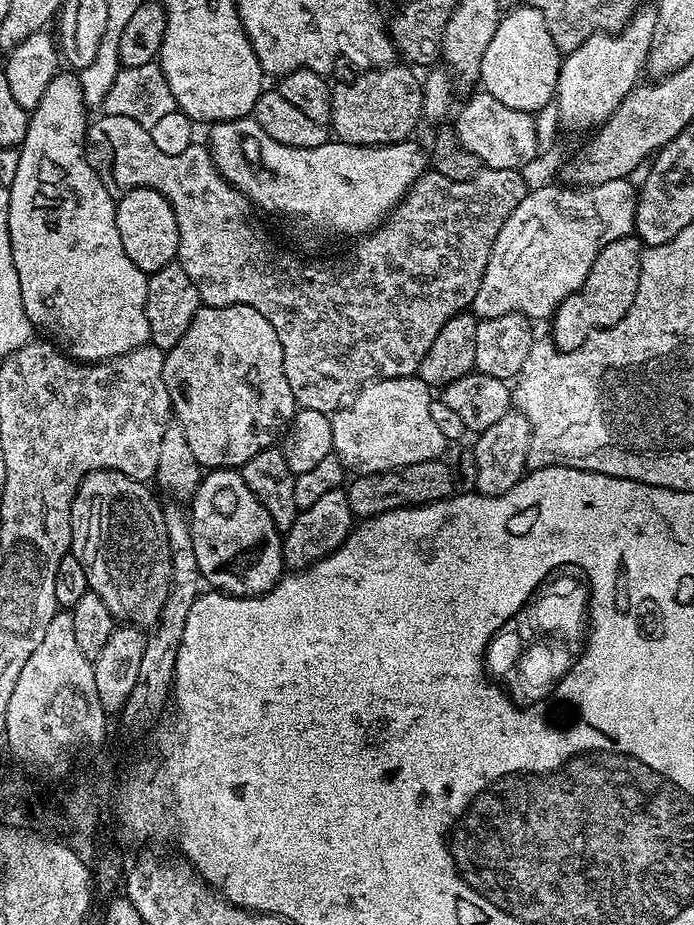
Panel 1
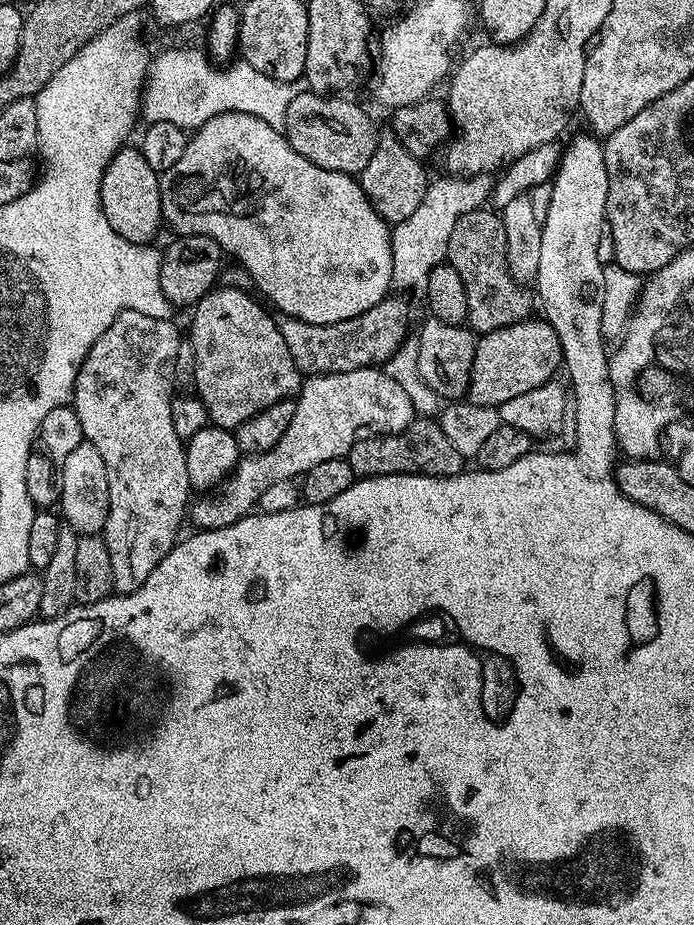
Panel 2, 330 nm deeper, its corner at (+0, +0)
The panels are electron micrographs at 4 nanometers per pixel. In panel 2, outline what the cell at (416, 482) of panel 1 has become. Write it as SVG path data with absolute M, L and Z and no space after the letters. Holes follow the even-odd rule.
M416 418L412 424L401 432L389 436L371 436L362 438L355 444L346 457L350 462L350 470L354 470L357 478L365 476L389 476L390 474L410 474L411 476L458 476L465 471L466 458L458 454L458 450L446 434L442 434L439 423L432 418Z

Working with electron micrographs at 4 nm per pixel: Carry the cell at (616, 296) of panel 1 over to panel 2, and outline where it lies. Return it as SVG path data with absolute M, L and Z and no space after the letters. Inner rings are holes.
M543 318L519 320L509 328L485 332L476 341L467 403L499 409L510 398L518 398L518 394L526 394L553 379L556 371L561 371L563 358L558 334Z

